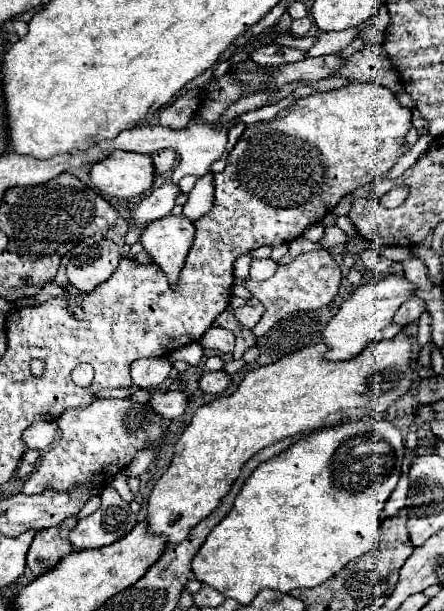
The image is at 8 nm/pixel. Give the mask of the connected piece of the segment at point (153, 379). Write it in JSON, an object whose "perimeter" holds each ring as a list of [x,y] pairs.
{"perimeter":[[[167,357],[139,359],[131,363],[131,379],[141,389],[155,389],[169,377],[169,371],[171,371],[171,363]]]}

